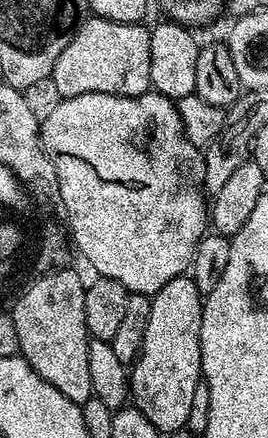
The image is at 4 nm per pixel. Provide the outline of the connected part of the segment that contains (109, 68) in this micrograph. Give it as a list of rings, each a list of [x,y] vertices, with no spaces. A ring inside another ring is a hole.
[[[89,16],[78,27],[74,39],[70,39],[70,43],[66,43],[62,55],[58,55],[58,63],[54,63],[50,85],[60,92],[61,98],[77,97],[87,93],[109,93],[119,97],[137,97],[149,92],[152,89],[149,26],[144,23],[127,25],[105,17]]]

